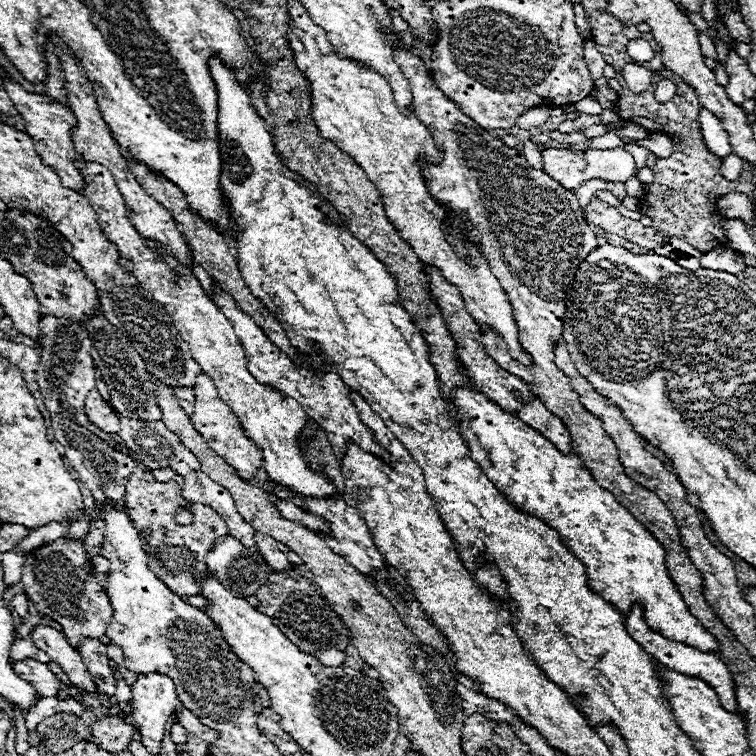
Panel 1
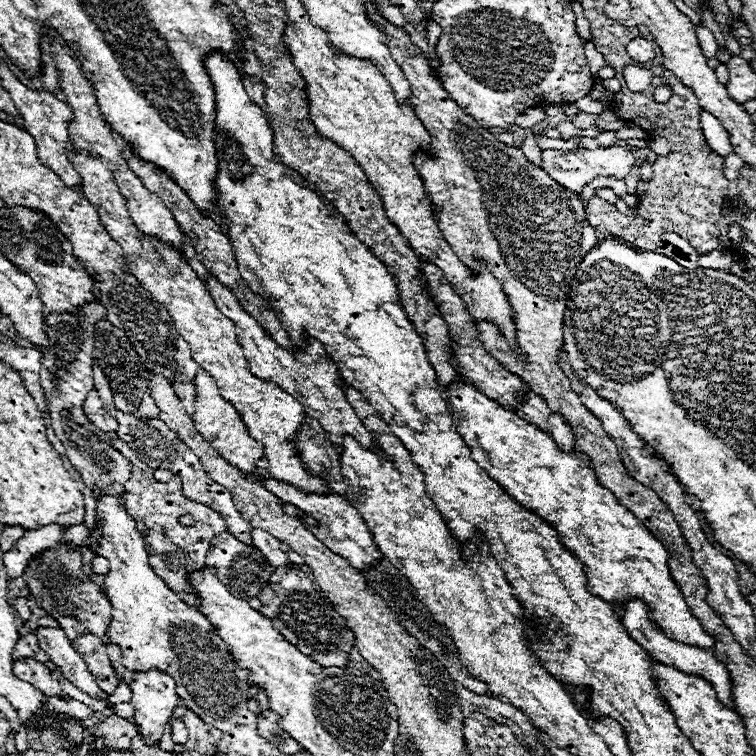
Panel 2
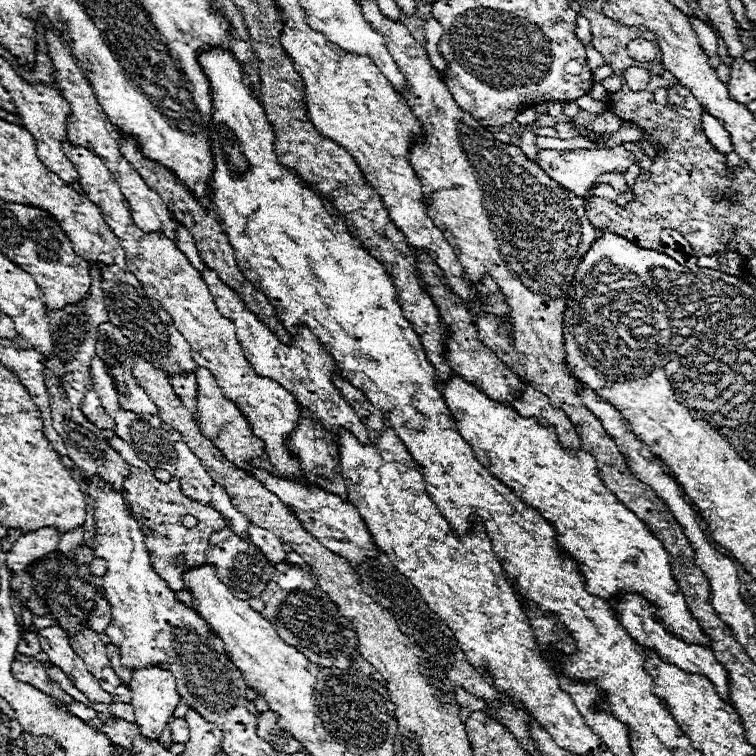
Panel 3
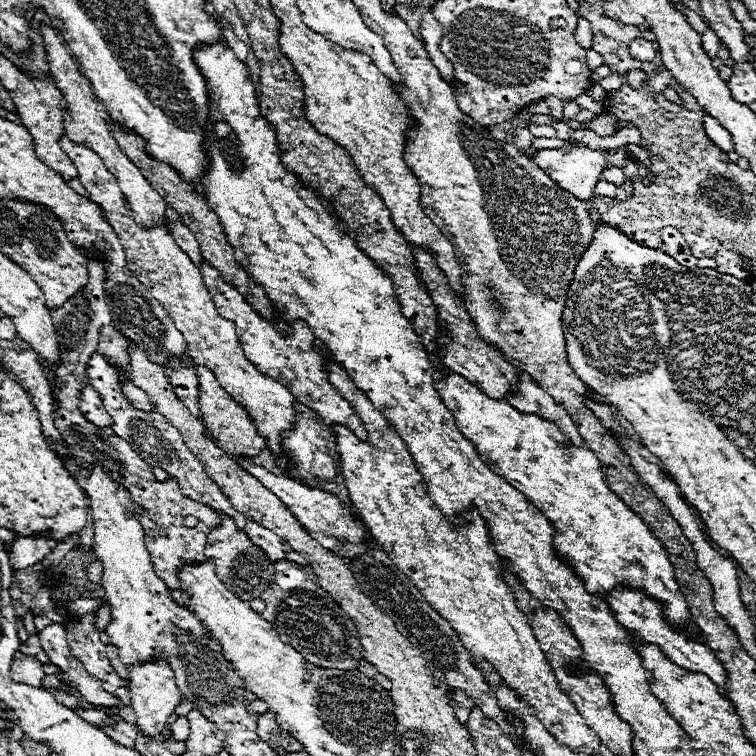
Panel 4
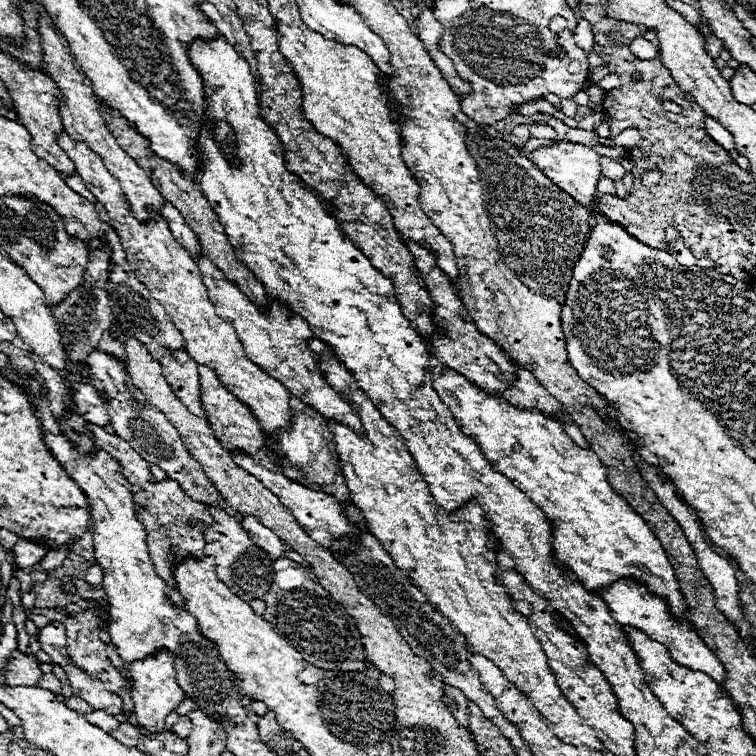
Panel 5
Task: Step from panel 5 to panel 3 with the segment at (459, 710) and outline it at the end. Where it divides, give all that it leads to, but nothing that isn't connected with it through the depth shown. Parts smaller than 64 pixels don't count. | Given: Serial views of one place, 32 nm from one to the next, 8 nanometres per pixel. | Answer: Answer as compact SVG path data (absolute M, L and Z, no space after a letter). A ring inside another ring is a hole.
M468 692L456 694L456 702L458 702L458 706L460 706L460 718L462 718L462 722L470 716L470 712L484 708L484 700L478 700L478 698L470 696Z

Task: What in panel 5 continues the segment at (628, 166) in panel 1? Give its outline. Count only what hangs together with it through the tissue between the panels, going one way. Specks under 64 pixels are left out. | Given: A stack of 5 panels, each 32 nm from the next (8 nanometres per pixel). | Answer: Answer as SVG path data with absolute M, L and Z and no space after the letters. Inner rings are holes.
M560 142L560 144L550 144L550 146L540 146L534 152L528 154L530 160L534 160L534 164L538 164L538 168L542 168L542 172L546 172L546 176L550 176L550 180L554 180L554 184L558 184L558 188L562 188L564 192L568 192L570 196L574 196L574 200L578 200L578 204L586 204L586 208L594 208L596 206L596 184L600 178L600 156L590 150L584 144L578 142Z

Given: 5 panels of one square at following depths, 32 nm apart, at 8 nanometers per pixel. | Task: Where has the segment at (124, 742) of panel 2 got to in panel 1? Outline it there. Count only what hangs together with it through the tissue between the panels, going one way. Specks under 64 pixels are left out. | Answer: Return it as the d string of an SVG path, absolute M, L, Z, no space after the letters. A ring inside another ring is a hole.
M104 718L104 720L96 720L92 726L92 740L96 744L100 744L102 750L108 752L120 752L126 750L132 736L138 732L132 724L128 724L122 718Z

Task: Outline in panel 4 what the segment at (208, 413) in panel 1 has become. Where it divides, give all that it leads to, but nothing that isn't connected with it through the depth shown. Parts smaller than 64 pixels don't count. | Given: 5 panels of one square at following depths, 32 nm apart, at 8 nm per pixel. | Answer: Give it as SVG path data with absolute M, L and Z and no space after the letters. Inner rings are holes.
M196 366L198 372L198 382L200 382L200 410L202 410L202 420L210 432L210 438L218 442L218 446L222 450L228 452L230 458L240 458L240 456L256 456L260 454L262 448L266 448L266 440L256 432L256 424L252 422L250 414L232 400L232 396L228 396L224 392L224 388L218 384L216 376L212 370L208 370L206 366Z

